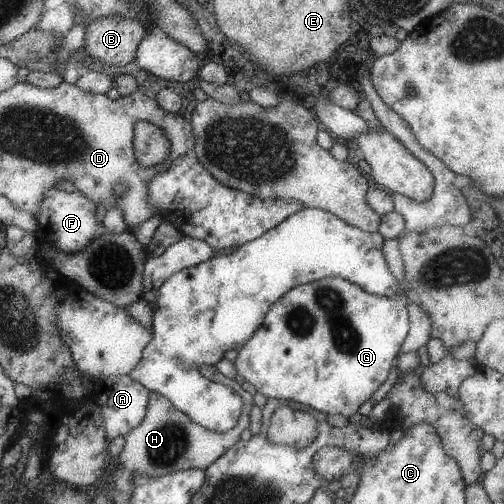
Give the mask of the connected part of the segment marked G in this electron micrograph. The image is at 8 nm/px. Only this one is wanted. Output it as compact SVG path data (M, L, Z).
M325 277L307 284L301 284L301 286L295 286L288 290L277 300L269 306L265 318L261 326L253 332L253 336L241 346L238 350L237 356L234 360L235 370L237 374L243 378L245 382L249 382L256 392L262 394L264 398L277 398L277 400L291 400L291 402L297 402L297 404L303 404L303 406L309 406L317 412L323 412L327 414L341 414L345 418L351 418L357 415L359 406L367 400L381 383L387 378L389 374L389 368L397 352L400 350L401 343L408 330L408 312L406 304L402 301L396 301L394 298L381 298L381 296L373 296L363 292L359 286L351 284L346 280L335 277Z

